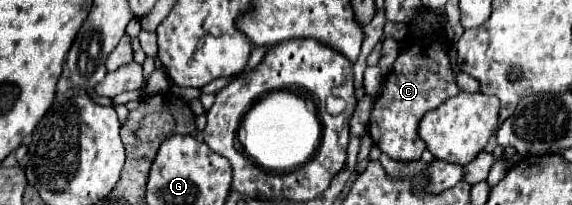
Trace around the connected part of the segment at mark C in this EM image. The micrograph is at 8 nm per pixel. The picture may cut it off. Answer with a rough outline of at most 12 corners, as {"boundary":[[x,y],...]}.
{"boundary":[[446,17],[406,37],[368,133],[416,161],[424,113],[460,93]]}

